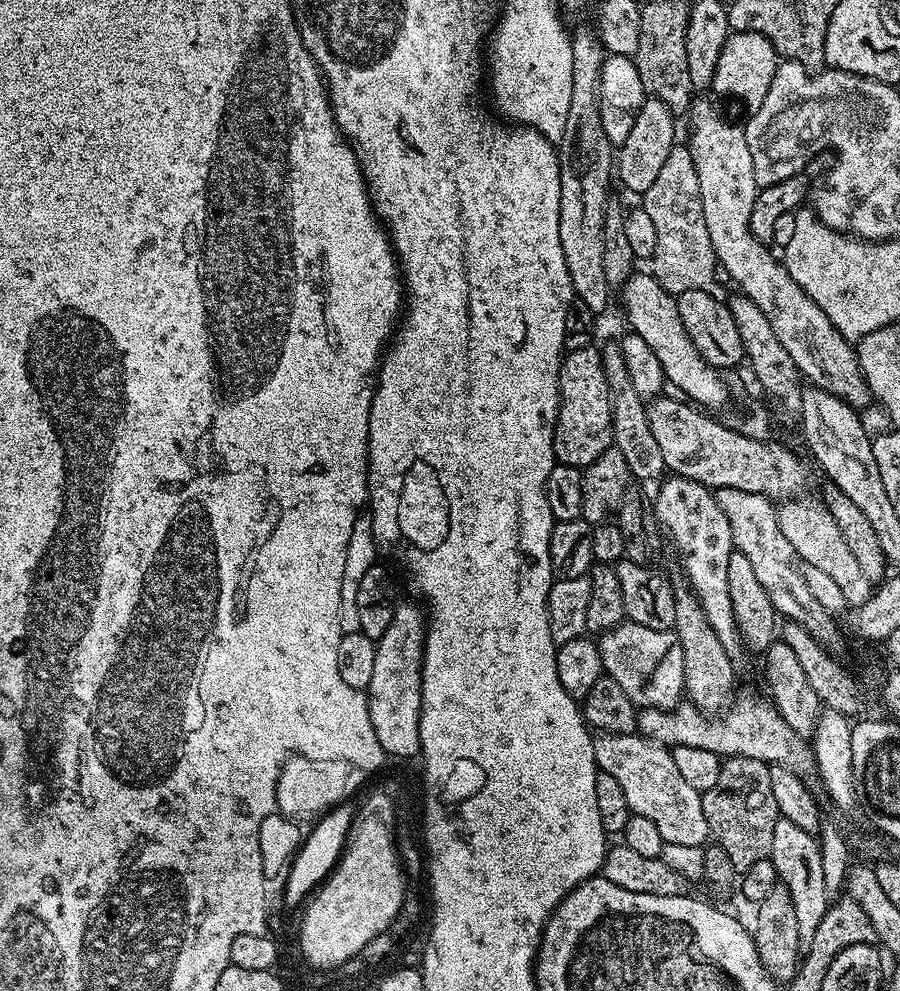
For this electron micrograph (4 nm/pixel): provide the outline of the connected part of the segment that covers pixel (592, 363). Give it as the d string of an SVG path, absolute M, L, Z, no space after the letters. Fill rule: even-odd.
M600 348L574 350L560 361L560 409L556 415L552 449L559 463L583 470L610 447L613 447L612 403L602 370Z

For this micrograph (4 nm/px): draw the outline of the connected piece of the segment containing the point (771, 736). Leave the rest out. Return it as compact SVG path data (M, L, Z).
M744 696L739 700L740 697L719 718L709 718L691 702L681 703L671 710L645 708L638 716L638 732L645 739L669 749L698 746L702 750L715 752L721 758L758 758L767 765L786 766L786 770L798 777L803 777L804 772L817 771L811 743L786 724L775 706L766 700L755 700L752 696Z

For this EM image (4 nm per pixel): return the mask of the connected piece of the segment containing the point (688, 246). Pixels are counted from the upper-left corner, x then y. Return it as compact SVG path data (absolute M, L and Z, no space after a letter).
M688 146L670 150L670 158L666 158L654 186L642 193L642 200L642 207L650 214L657 234L657 245L650 259L650 271L656 281L675 297L686 290L711 285L712 275L718 272L718 263L703 218L698 171Z

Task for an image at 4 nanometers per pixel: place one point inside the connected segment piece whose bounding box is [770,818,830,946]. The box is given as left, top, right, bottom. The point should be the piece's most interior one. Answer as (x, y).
(796, 854)

